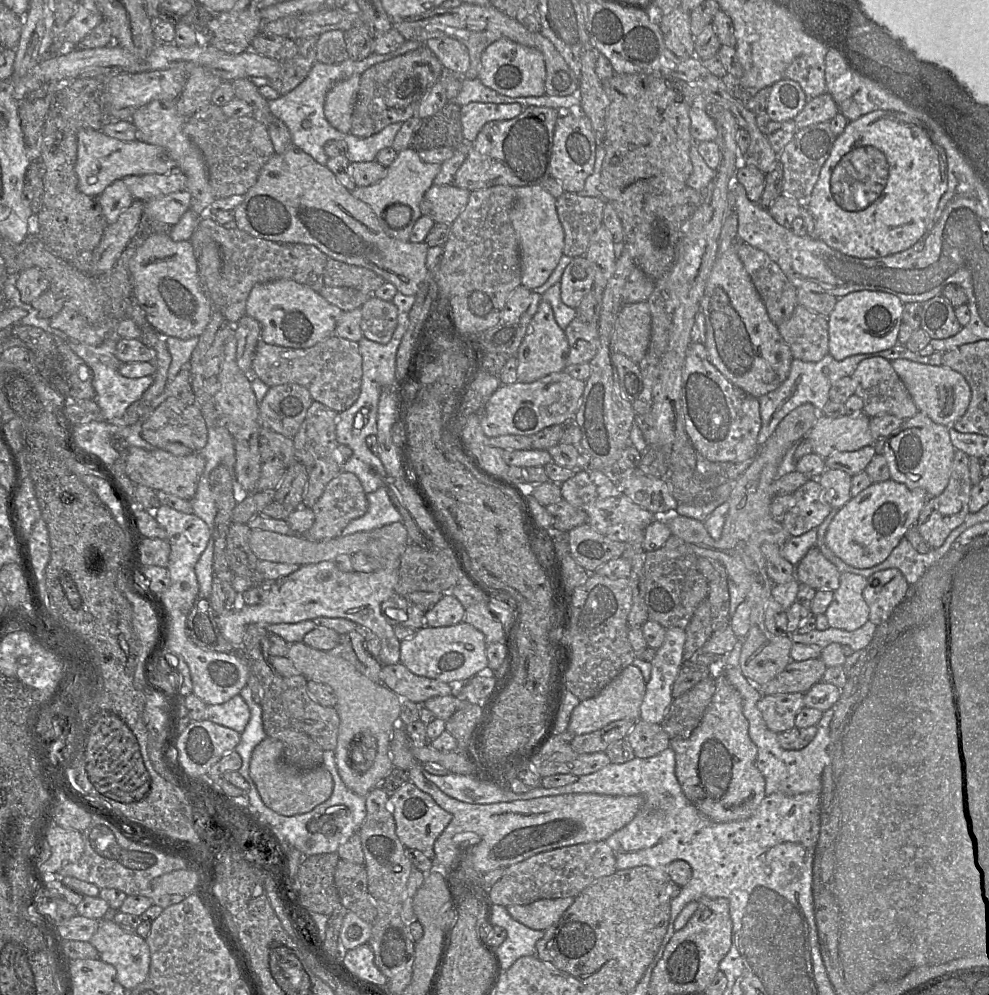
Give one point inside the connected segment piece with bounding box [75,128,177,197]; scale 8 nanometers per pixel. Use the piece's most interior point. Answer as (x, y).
(101, 160)

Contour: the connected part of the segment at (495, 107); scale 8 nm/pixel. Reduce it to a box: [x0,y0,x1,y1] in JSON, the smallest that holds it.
[461,102,523,143]

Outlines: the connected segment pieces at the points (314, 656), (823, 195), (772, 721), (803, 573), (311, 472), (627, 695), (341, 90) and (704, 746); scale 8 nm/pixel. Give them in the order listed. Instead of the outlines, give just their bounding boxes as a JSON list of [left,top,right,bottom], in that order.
[[288,642,401,796],[803,110,950,259],[758,693,805,734],[795,546,841,591],[292,401,343,508],[564,664,646,740],[324,74,361,133],[670,671,766,822]]

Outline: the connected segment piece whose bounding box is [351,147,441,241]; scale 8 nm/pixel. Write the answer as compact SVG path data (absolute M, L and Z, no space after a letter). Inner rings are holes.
M409 147L397 153L395 160L387 167L387 174L383 179L367 187L357 186L351 191L351 194L371 207L388 236L401 241L409 241L413 226L422 215L420 210L422 197L433 185L434 178L440 169L441 164L422 161L418 152ZM392 204L405 204L412 209L411 220L406 226L394 229L389 227L384 220L384 212L386 208Z

